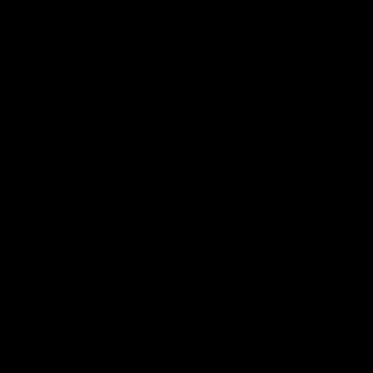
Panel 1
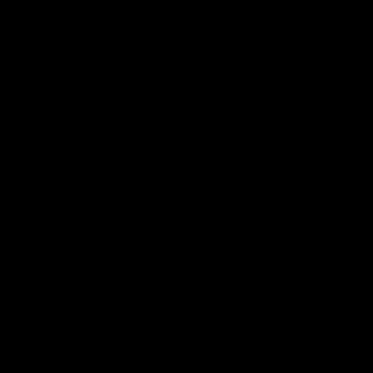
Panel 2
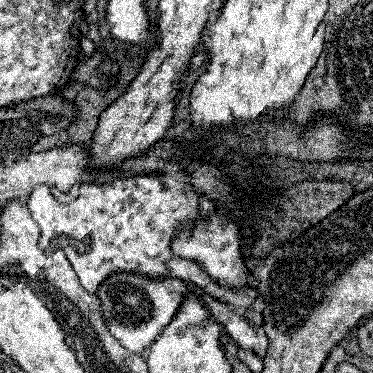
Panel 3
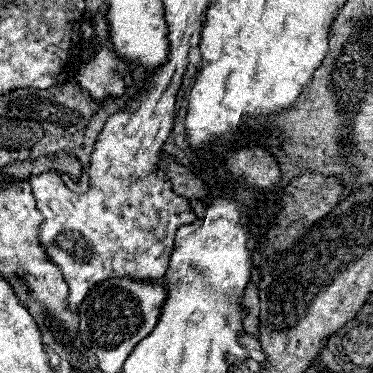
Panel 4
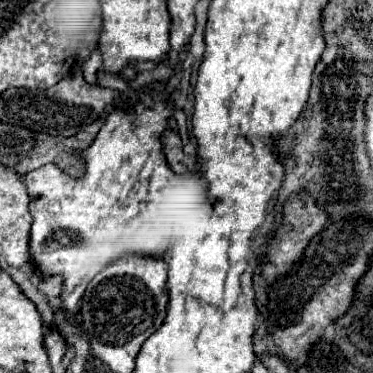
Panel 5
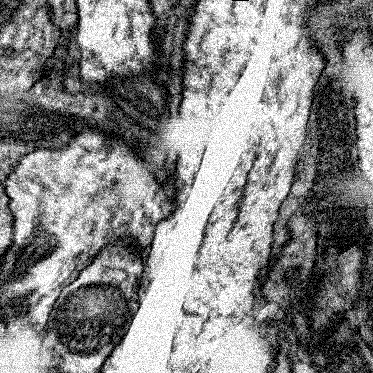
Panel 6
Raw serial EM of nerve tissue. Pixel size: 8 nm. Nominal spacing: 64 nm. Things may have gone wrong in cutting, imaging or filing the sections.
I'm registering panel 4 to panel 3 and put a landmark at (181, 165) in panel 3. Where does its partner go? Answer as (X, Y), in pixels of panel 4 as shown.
(189, 169)

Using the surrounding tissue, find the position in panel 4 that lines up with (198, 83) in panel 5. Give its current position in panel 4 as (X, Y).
(191, 97)

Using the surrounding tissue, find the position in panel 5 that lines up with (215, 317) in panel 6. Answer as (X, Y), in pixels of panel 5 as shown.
(217, 307)

